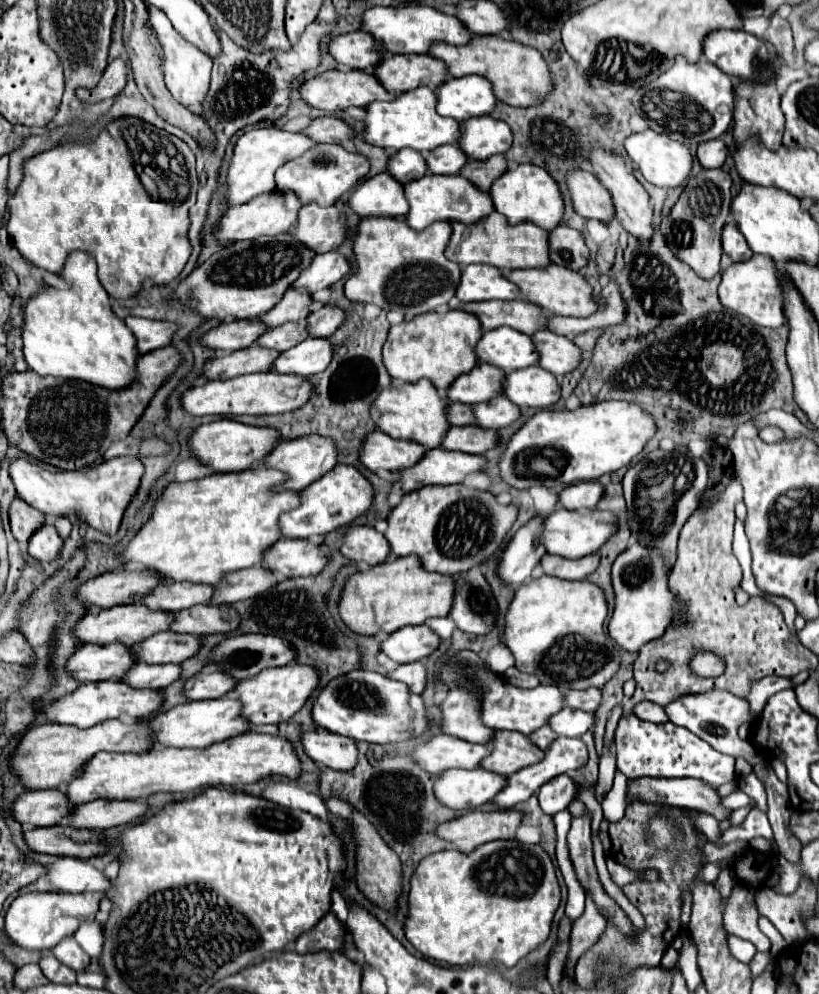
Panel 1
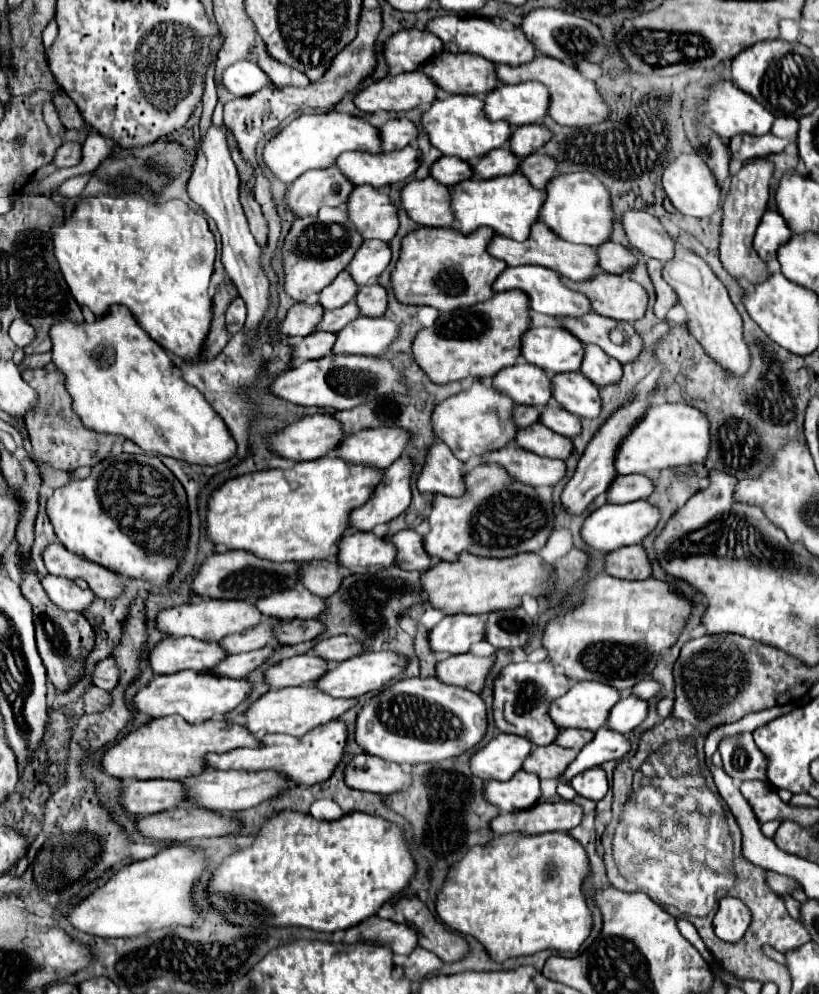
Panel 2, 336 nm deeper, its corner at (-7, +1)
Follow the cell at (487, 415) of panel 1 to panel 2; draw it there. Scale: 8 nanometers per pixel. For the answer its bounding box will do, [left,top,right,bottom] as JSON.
[539,406,581,438]

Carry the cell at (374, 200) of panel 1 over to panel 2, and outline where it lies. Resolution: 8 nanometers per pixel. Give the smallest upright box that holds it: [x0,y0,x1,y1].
[401,178,453,226]

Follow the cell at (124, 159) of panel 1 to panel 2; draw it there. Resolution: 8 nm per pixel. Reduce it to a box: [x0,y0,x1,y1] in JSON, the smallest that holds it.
[51,190,215,360]

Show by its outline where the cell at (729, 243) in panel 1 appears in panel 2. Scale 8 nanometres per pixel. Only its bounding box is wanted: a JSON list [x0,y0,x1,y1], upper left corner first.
[753,210,791,262]

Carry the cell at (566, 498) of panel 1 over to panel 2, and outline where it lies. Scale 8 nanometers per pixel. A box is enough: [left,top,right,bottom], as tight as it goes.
[607,474,653,504]

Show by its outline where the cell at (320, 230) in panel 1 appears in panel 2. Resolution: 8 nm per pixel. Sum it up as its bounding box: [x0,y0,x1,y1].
[345,188,399,242]

